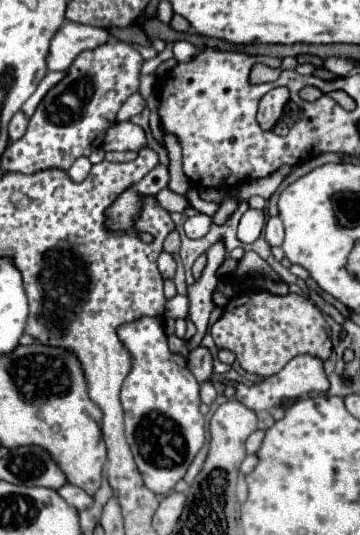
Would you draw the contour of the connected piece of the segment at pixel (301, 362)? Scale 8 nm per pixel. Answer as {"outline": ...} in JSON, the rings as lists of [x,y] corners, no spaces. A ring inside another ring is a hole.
{"outline":[[[307,354],[305,356],[295,356],[281,372],[265,378],[261,384],[245,386],[245,384],[239,384],[239,382],[229,382],[229,380],[223,380],[223,384],[225,386],[235,386],[235,398],[251,410],[271,410],[275,406],[281,406],[283,400],[295,400],[295,398],[299,398],[303,394],[309,394],[309,392],[327,392],[329,390],[329,380],[323,372],[323,362],[319,358],[313,358],[313,356],[307,356]]]}

